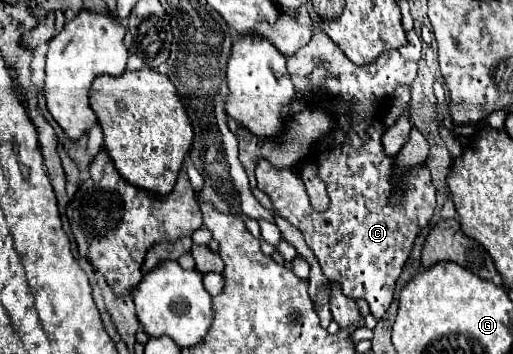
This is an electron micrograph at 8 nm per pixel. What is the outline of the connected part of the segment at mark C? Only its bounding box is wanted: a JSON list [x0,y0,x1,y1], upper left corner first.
[255,28,435,320]

